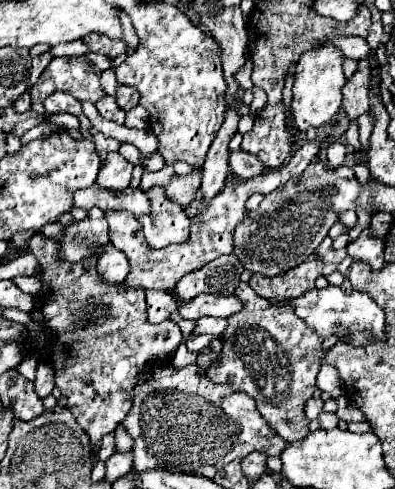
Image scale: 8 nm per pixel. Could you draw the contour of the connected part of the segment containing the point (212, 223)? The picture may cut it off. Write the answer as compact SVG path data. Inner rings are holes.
M326 125L326 129L320 133L320 137L306 141L294 155L292 159L278 169L278 173L270 171L264 177L256 177L256 179L248 179L236 181L235 183L226 183L224 189L208 203L208 205L200 205L200 193L196 195L196 199L192 201L190 209L186 211L188 217L194 217L198 211L202 213L198 221L192 221L190 225L190 239L184 245L170 245L164 249L152 249L148 247L144 233L140 229L138 219L132 213L124 213L124 211L106 211L106 219L110 223L110 241L122 249L130 261L130 273L126 277L126 285L130 287L144 287L144 289L158 289L158 291L172 291L176 281L180 277L184 277L190 271L196 271L204 265L208 265L210 261L214 261L216 257L224 255L224 253L232 253L232 229L248 215L245 203L250 195L255 193L270 193L278 187L282 187L288 179L302 175L302 171L308 167L308 163L312 161L312 157L318 153L320 149L320 141L324 137L328 137L328 133L334 129L336 125Z

